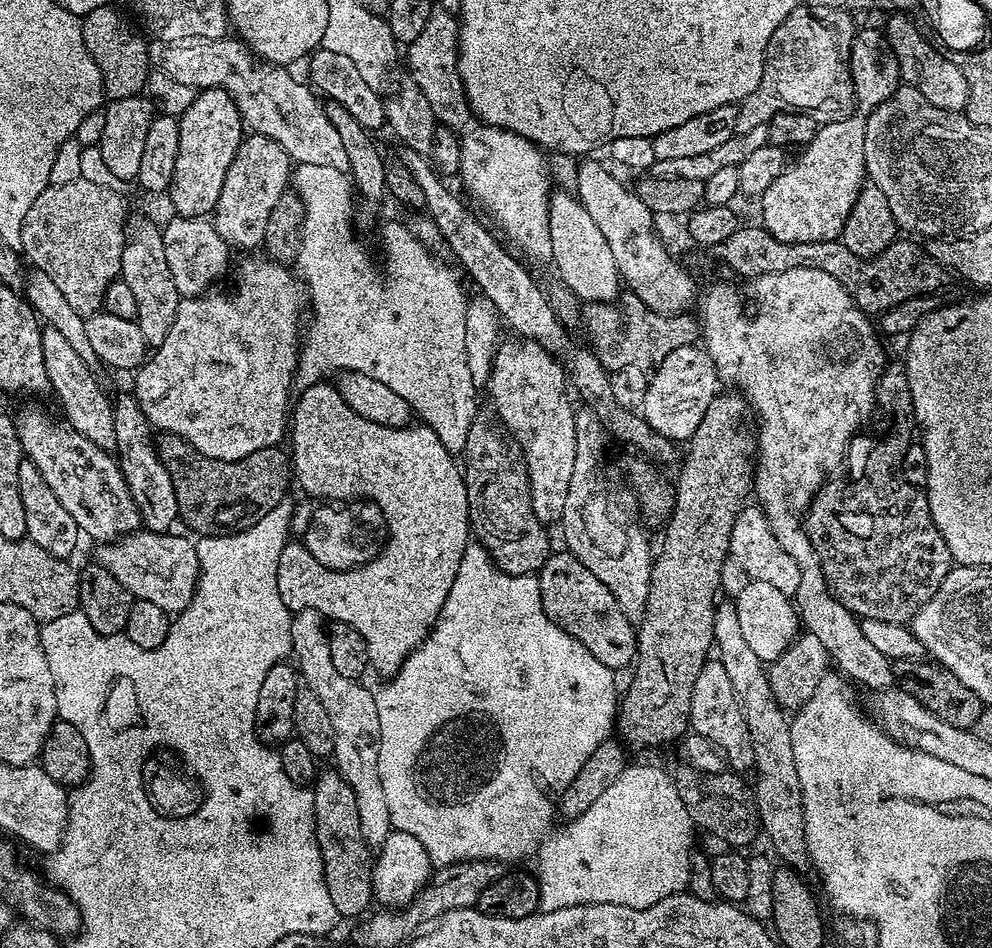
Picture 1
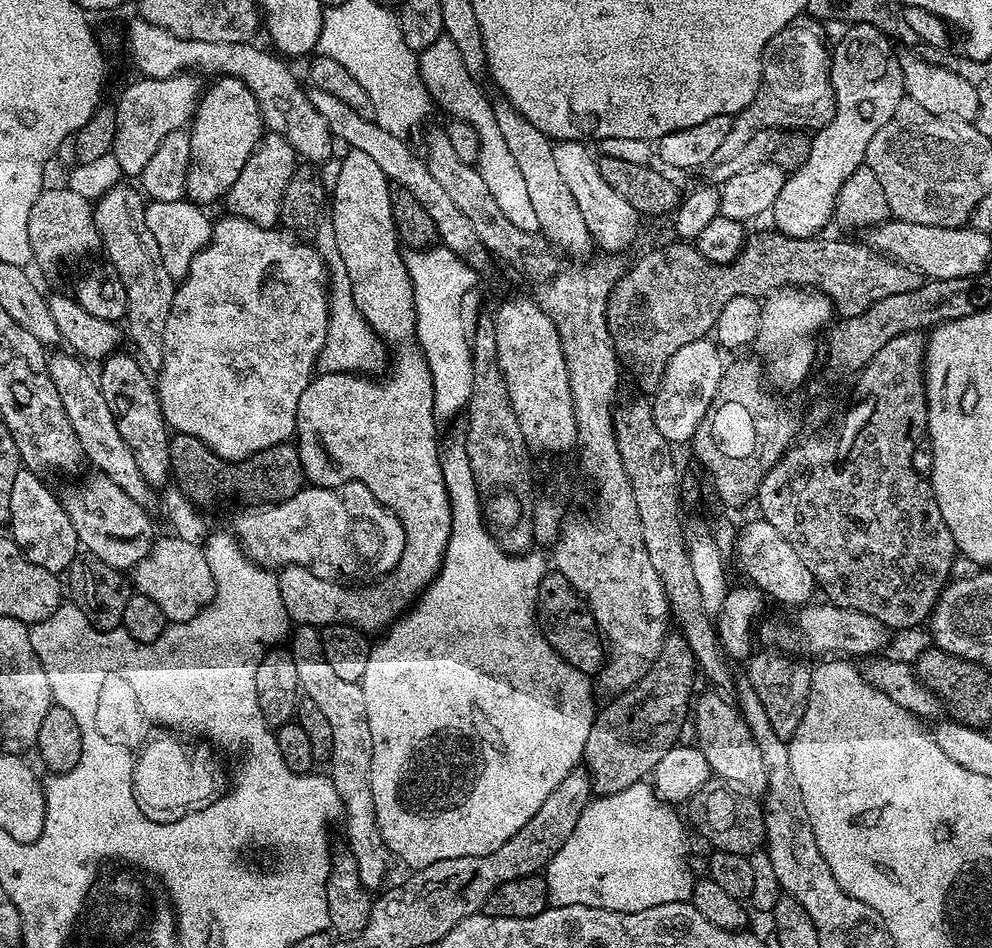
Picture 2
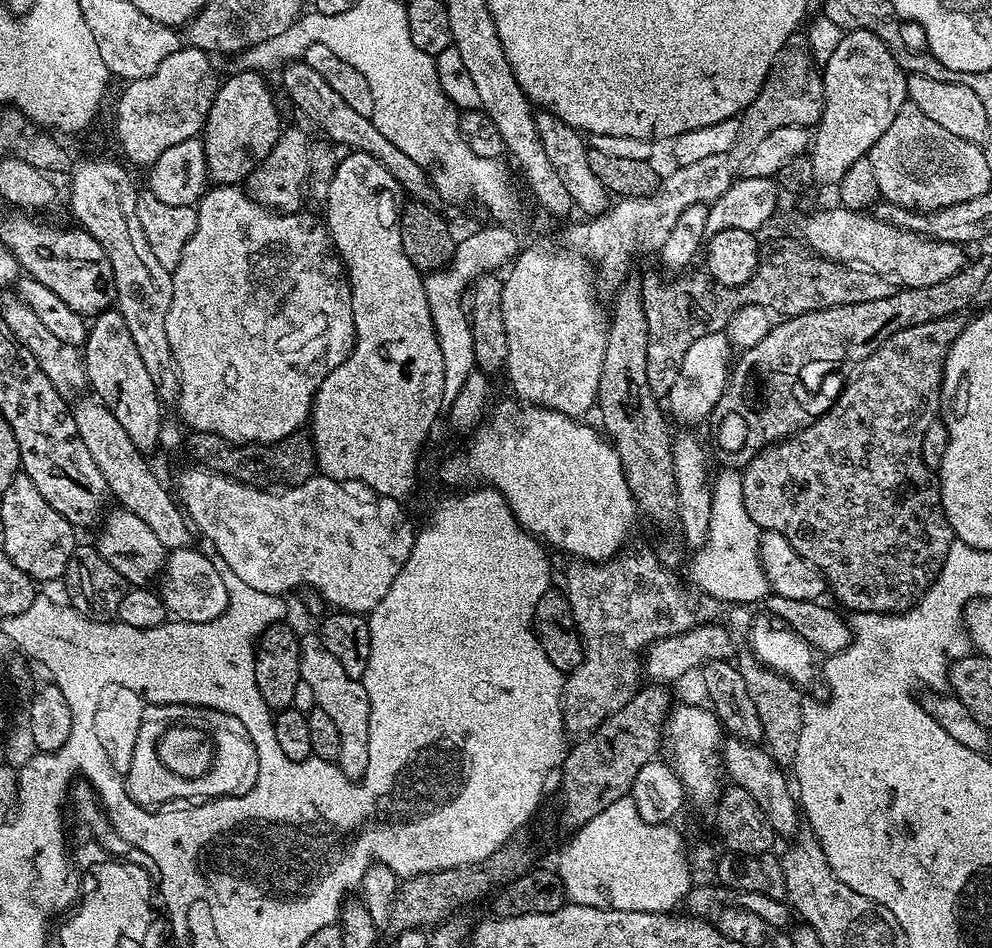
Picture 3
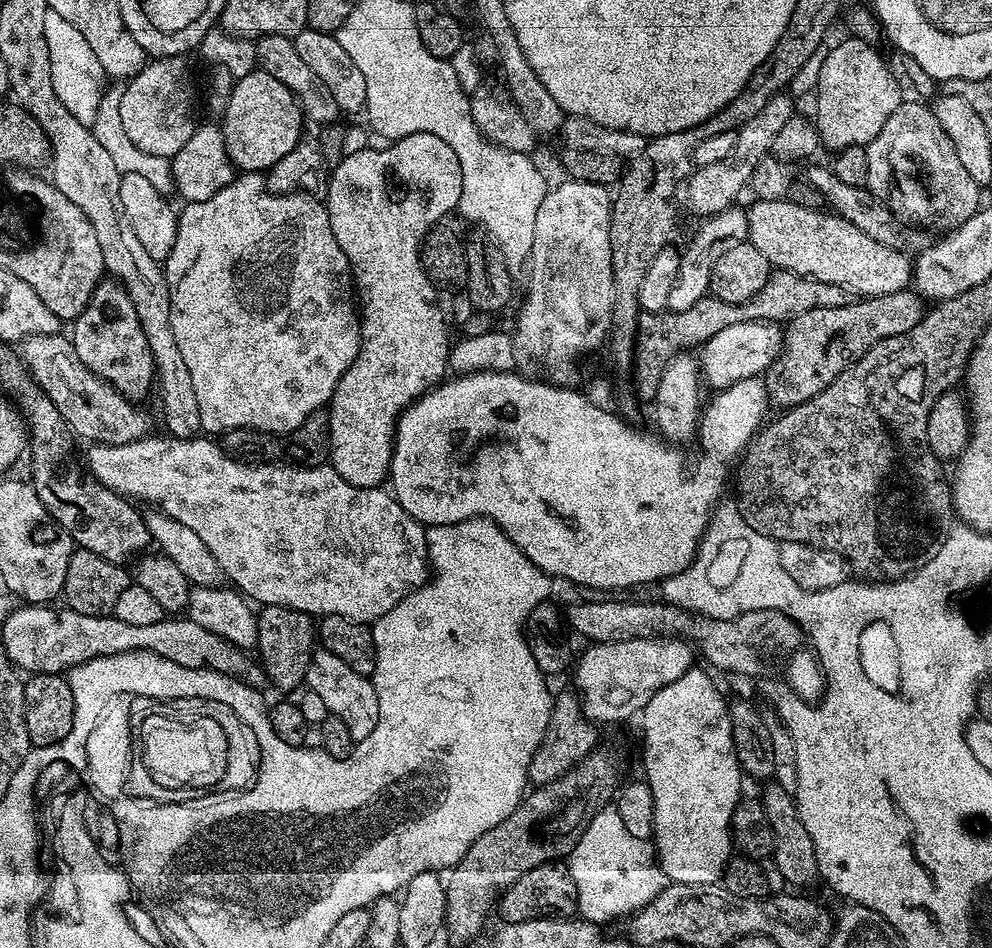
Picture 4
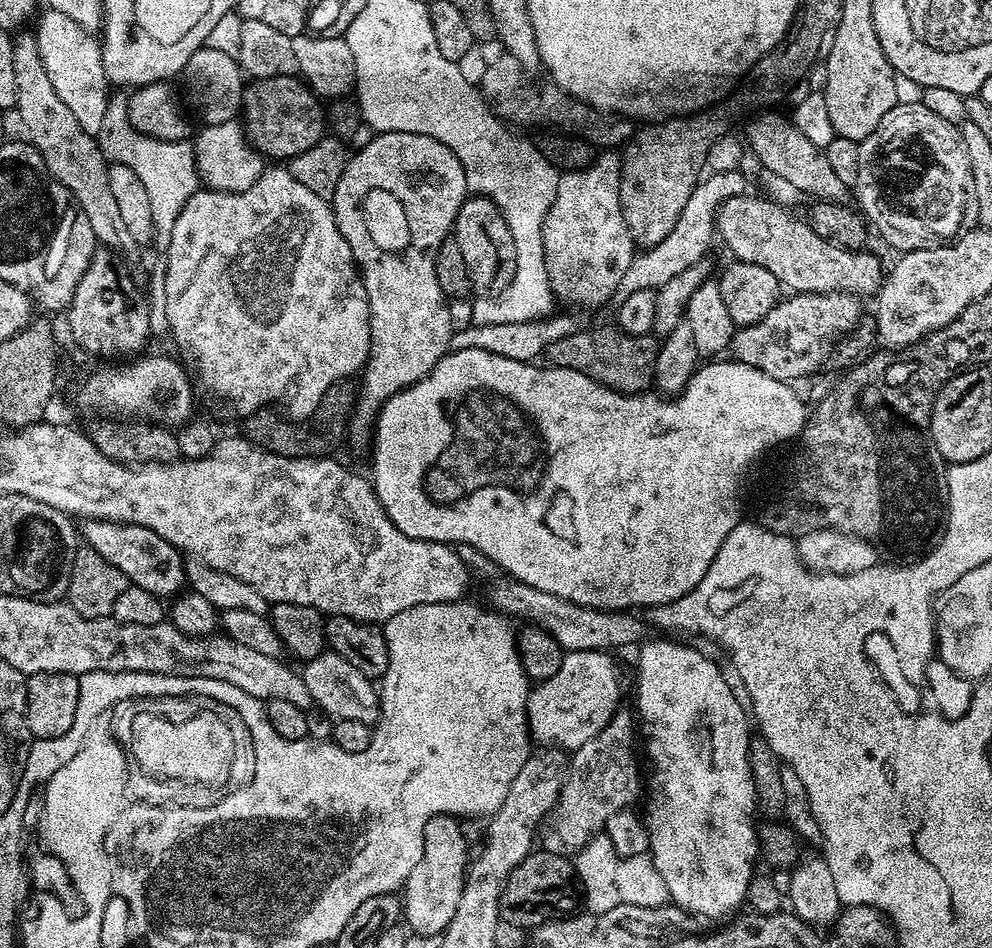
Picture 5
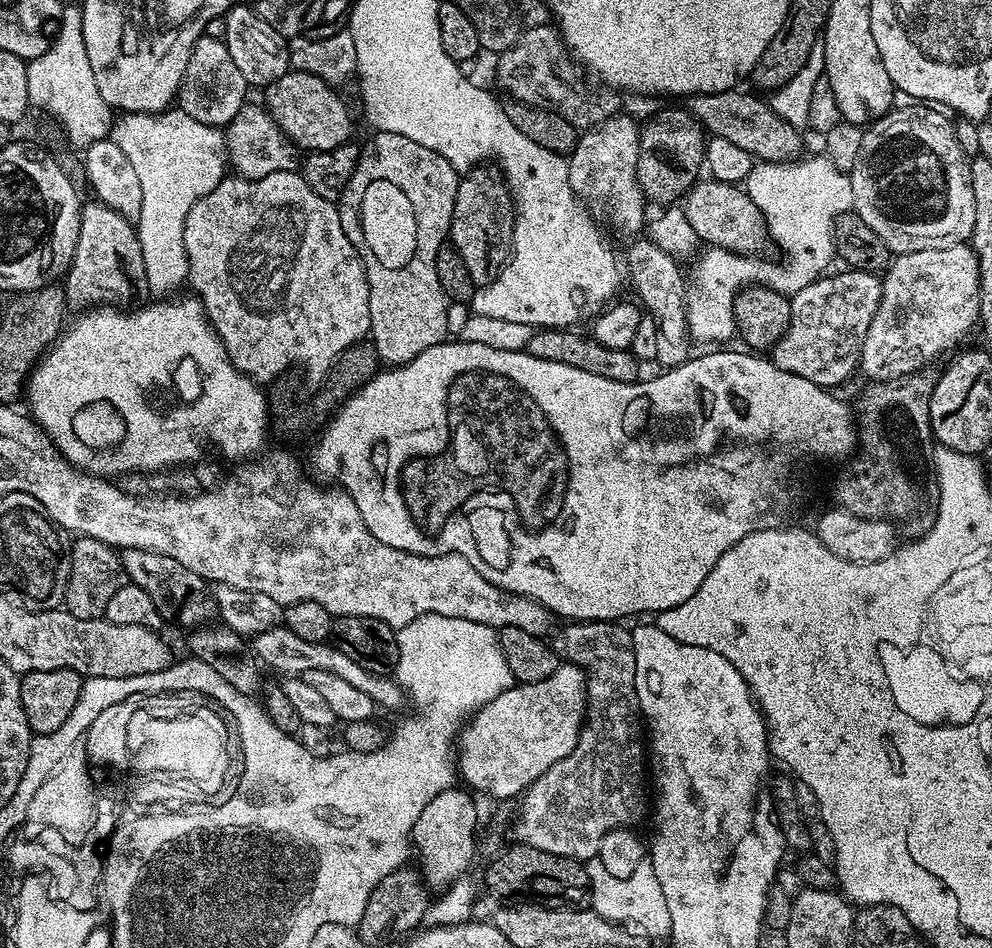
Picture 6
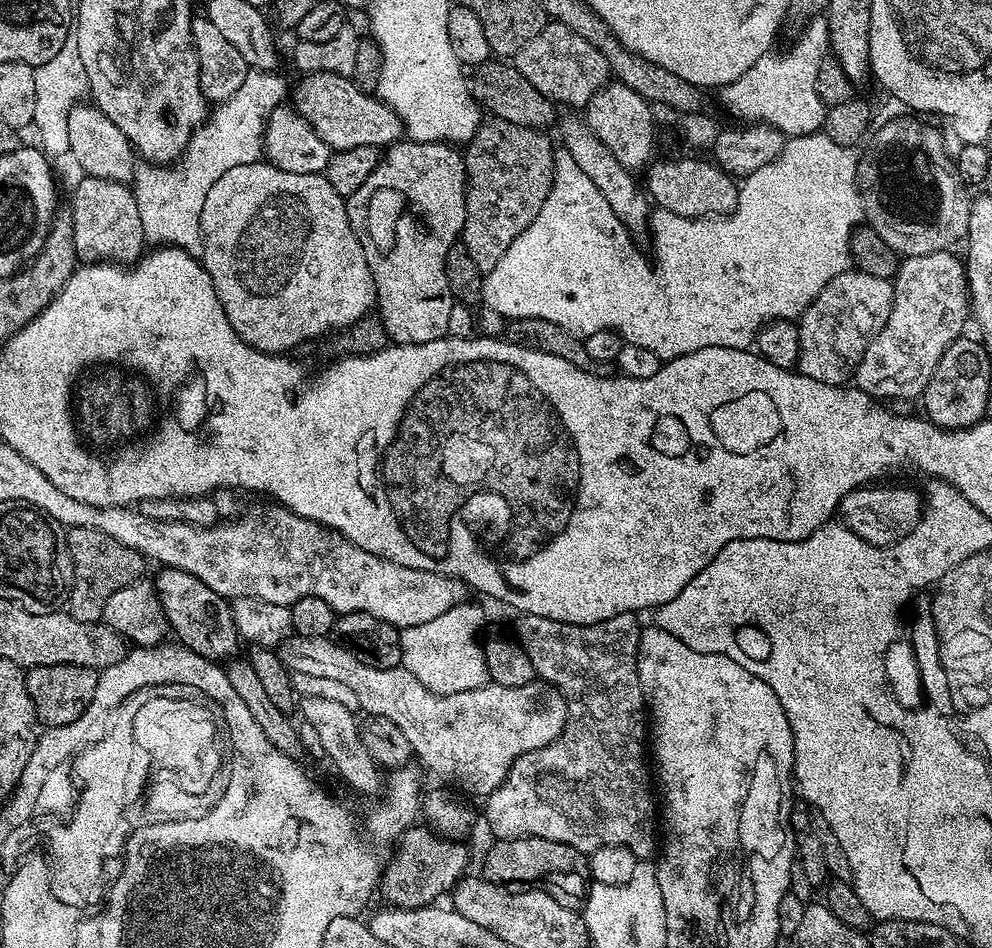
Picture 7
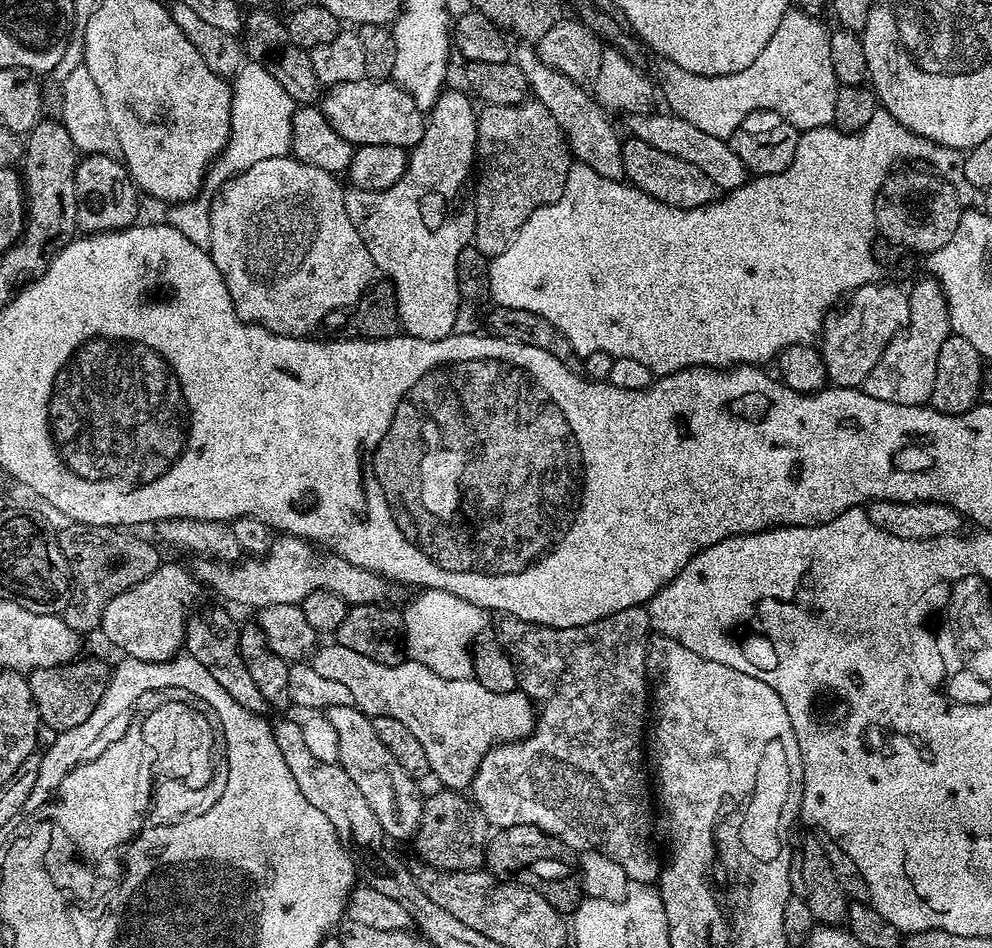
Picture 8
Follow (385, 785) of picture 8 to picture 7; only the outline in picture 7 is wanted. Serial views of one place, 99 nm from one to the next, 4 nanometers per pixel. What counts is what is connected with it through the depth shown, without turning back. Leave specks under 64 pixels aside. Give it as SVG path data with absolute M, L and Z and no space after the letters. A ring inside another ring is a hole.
M306 696L299 701L298 712L304 715L305 722L316 731L316 740L321 750L332 759L333 766L340 771L341 778L350 787L364 796L372 796L376 791L381 791L382 769L374 762L374 758L370 758L370 754L366 754L366 746L362 746L360 725L357 717L352 717L355 716L353 709L327 698Z

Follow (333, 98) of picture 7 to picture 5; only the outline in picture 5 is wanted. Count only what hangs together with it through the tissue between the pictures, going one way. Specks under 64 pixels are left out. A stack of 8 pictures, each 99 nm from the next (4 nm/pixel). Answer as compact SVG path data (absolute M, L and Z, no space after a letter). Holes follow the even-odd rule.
M299 75L253 79L244 89L242 120L253 148L276 162L287 162L292 157L310 150L326 134L326 108Z

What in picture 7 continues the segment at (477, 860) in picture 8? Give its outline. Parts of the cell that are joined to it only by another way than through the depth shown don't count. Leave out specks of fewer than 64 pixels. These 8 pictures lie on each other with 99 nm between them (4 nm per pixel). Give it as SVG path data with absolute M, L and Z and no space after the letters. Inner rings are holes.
M413 826L399 837L400 852L392 856L392 861L383 865L379 895L384 895L394 908L427 908L435 905L440 895L451 893L469 871L468 848L459 839L449 838L432 830L431 827Z

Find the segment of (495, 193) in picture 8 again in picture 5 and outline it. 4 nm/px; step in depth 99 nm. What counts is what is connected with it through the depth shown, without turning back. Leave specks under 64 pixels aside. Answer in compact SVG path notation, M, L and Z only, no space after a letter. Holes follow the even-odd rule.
M472 194L465 199L456 215L454 239L462 250L462 262L466 262L466 274L470 274L472 292L477 297L498 296L510 286L516 265L514 238L510 238L510 226L490 198Z

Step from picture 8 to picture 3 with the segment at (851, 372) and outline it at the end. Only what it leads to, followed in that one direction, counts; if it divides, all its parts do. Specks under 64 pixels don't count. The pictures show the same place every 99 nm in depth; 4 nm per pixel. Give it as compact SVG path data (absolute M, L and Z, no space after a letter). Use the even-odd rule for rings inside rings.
M715 332L714 334L706 334L702 338L698 338L698 342L694 342L694 346L690 346L690 350L686 350L686 354L681 358L678 367L675 369L674 375L671 377L672 385L668 388L668 404L666 400L666 408L670 413L673 421L681 420L681 425L696 426L699 420L707 421L711 417L712 411L716 409L716 403L722 398L724 387L728 385L728 373L730 371L730 361L734 356L734 348L729 344L724 332Z

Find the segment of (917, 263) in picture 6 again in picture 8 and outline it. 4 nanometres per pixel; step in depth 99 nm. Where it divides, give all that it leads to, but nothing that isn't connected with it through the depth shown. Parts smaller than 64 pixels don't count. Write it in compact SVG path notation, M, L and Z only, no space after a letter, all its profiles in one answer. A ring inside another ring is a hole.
M935 278L920 280L907 293L908 322L906 330L896 333L896 337L884 348L883 354L863 382L862 390L870 398L882 398L882 402L894 402L902 406L927 405L932 398L934 378L938 366L938 350L950 335L948 323L948 303L940 282Z

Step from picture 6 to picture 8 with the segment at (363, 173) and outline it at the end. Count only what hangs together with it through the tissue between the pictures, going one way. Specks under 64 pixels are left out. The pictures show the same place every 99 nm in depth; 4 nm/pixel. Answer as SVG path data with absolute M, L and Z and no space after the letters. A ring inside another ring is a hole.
M441 91L440 96L436 99L436 106L431 109L430 115L427 117L422 138L418 141L415 148L411 149L408 153L406 174L402 174L402 178L397 184L390 186L386 190L378 190L377 192L352 188L345 191L344 194L346 214L350 214L350 222L354 222L354 230L358 230L362 242L366 242L366 250L370 250L373 269L377 273L385 272L389 276L385 277L387 277L392 287L396 290L396 305L398 306L398 318L400 319L401 329L407 335L414 338L422 338L423 340L441 340L442 338L453 335L457 331L456 319L460 316L460 304L462 305L462 297L458 290L458 274L456 273L458 254L462 254L462 250L473 243L472 235L474 234L474 222L476 221L476 202L472 183L476 162L476 117L478 112L475 107L472 109L473 97L467 91L448 91Z

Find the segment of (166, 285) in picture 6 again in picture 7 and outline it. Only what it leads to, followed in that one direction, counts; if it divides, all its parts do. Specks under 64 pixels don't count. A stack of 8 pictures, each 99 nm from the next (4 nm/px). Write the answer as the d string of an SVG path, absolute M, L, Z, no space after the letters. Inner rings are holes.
M249 70L242 82L242 87L235 92L233 97L226 102L215 105L214 111L208 119L193 132L190 142L184 148L184 153L179 160L171 165L172 176L168 176L168 184L164 188L148 188L148 200L137 200L138 214L142 217L142 230L144 239L152 246L171 246L181 248L183 252L200 258L204 255L204 239L202 238L202 206L206 203L206 194L230 166L254 164L261 159L264 150L264 126L270 114L285 103L289 95L289 85L284 85L284 80L276 76L275 71L257 72Z

